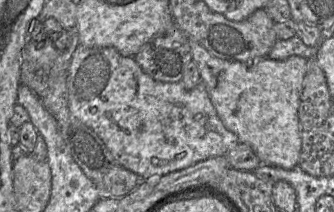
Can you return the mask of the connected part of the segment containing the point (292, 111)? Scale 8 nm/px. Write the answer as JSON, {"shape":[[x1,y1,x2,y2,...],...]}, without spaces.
{"shape":[[193,40,190,46,202,82,225,127,235,133,240,142,247,143,262,164,287,170,297,166,302,145,300,95,308,60,293,55,282,61,265,57,245,64,217,58]]}

